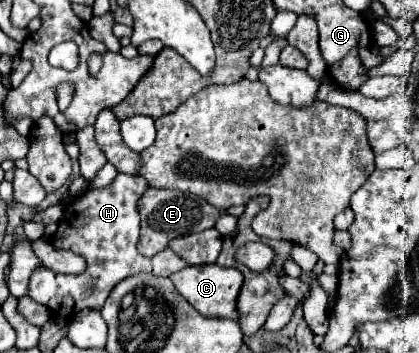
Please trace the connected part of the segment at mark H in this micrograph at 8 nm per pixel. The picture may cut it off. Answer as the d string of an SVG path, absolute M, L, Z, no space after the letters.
M118 173L112 185L92 189L82 197L72 199L68 203L70 207L66 205L64 217L58 221L58 233L52 237L52 245L58 249L70 249L72 253L80 253L88 263L86 271L80 275L60 275L40 267L30 279L30 297L50 307L54 317L72 319L82 309L102 309L114 285L130 275L146 271L152 275L170 277L178 269L186 267L186 261L170 249L164 249L154 257L144 257L138 253L140 217L136 207L140 195L146 189L148 183L146 179L142 179L142 175Z

